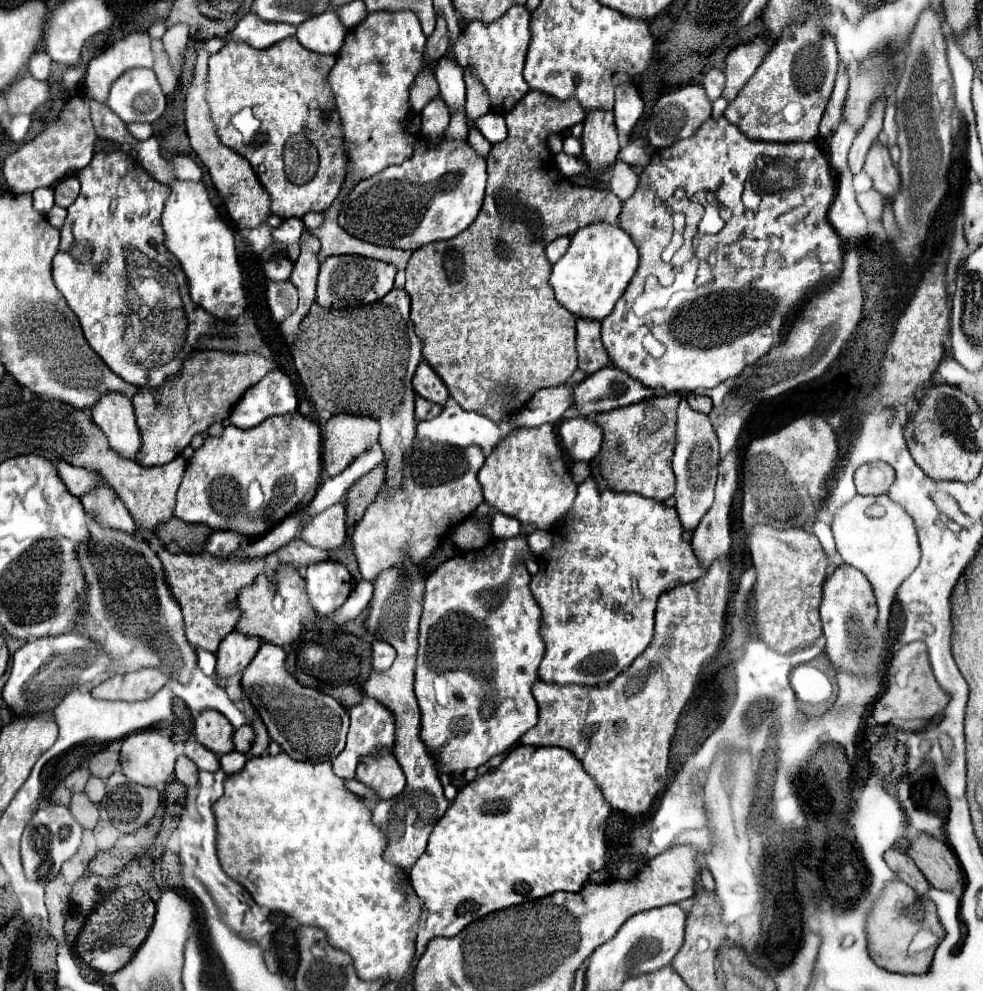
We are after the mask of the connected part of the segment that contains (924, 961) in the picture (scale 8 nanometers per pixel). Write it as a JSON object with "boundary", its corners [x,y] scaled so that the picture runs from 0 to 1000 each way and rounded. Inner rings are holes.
{"boundary":[[[908,888],[900,894],[898,902],[890,908],[882,932],[882,959],[890,973],[900,979],[917,983],[937,983],[945,977],[947,965],[955,949],[959,947],[959,936],[951,922],[951,912],[941,904],[933,904],[917,888]],[[921,920],[927,920],[925,928],[917,928]]]}

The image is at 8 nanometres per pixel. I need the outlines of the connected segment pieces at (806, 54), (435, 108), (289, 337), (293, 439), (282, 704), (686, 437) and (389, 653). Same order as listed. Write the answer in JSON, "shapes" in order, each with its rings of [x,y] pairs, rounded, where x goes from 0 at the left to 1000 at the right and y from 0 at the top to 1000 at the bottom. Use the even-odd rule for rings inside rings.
{"shapes":[[[[829,10],[817,24],[797,30],[776,65],[738,111],[738,119],[762,141],[825,143],[833,137],[839,105],[851,77],[851,48],[845,34],[837,36],[837,16]]],[[[443,97],[428,113],[428,135],[440,141],[449,139],[457,125],[457,109],[449,97]]],[[[310,238],[306,256],[298,264],[298,274],[296,274],[294,283],[304,293],[304,311],[294,321],[294,333],[292,331],[288,333],[288,341],[292,347],[300,345],[304,327],[312,319],[312,315],[320,303],[320,287],[322,287],[322,274],[325,274],[325,264],[320,262],[322,252],[325,252],[325,244],[318,238]]],[[[288,418],[288,420],[276,420],[255,434],[243,434],[233,428],[233,430],[229,430],[225,440],[221,440],[221,442],[211,440],[207,450],[200,452],[198,458],[194,460],[194,464],[190,466],[188,480],[180,494],[178,521],[188,527],[209,529],[217,535],[239,535],[251,543],[268,541],[280,529],[284,529],[284,525],[288,525],[292,519],[302,515],[302,511],[306,509],[310,498],[322,490],[325,480],[327,480],[327,440],[325,440],[325,430],[320,426],[308,422],[306,418]],[[257,484],[266,486],[270,507],[268,507],[263,519],[259,523],[251,525],[243,517],[251,505],[251,492]]],[[[268,650],[259,664],[247,678],[245,694],[251,696],[259,710],[274,745],[280,747],[288,759],[300,767],[318,769],[320,765],[341,765],[351,755],[351,743],[355,735],[355,720],[349,712],[320,694],[306,692],[290,676],[290,658],[280,650]]],[[[695,396],[691,416],[689,416],[689,450],[685,460],[685,476],[689,484],[685,503],[687,503],[687,515],[695,537],[705,537],[711,525],[715,523],[715,519],[719,519],[719,515],[723,513],[727,484],[729,484],[729,470],[731,470],[731,448],[723,424],[719,418],[711,418],[703,414],[699,408],[699,398]]],[[[379,648],[377,650],[377,672],[381,678],[392,678],[402,666],[402,656],[394,648]]]]}

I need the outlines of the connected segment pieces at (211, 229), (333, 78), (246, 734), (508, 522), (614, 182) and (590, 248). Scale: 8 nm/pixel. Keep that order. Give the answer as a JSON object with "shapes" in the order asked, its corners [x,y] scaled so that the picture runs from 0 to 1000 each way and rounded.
{"shapes":[[[[178,182],[164,218],[168,234],[168,250],[182,262],[190,285],[194,303],[209,311],[221,323],[243,323],[253,313],[251,293],[239,252],[237,232],[223,220],[217,210],[211,190],[204,184]]],[[[416,10],[379,12],[353,32],[351,44],[335,75],[335,85],[351,131],[349,139],[355,161],[351,186],[355,190],[398,165],[408,165],[418,155],[424,139],[412,133],[410,121],[416,117],[416,87],[430,67],[432,42],[434,38],[426,18]]],[[[255,731],[245,733],[245,735],[239,737],[239,741],[237,741],[239,757],[245,759],[245,761],[253,761],[253,757],[255,757],[255,753],[257,753],[257,747],[259,747],[259,739],[257,739]]],[[[508,517],[502,521],[499,531],[502,531],[504,543],[520,543],[520,541],[526,541],[530,537],[530,529],[524,523],[512,521]]],[[[626,165],[626,174],[622,180],[622,192],[626,194],[626,198],[630,198],[632,202],[638,202],[648,190],[648,176],[642,174],[640,165]]],[[[599,226],[581,238],[579,252],[563,266],[558,287],[565,293],[565,303],[581,317],[611,325],[622,317],[624,309],[638,293],[648,268],[650,254],[638,234],[628,226]]]]}

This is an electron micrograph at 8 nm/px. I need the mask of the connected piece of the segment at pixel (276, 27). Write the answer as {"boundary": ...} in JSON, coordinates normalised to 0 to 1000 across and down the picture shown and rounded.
{"boundary":[[[253,12],[239,26],[233,40],[251,42],[253,46],[266,50],[266,48],[274,48],[276,44],[280,44],[288,38],[294,38],[294,36],[300,36],[300,26],[284,24],[284,22],[268,22],[263,16]]]}

